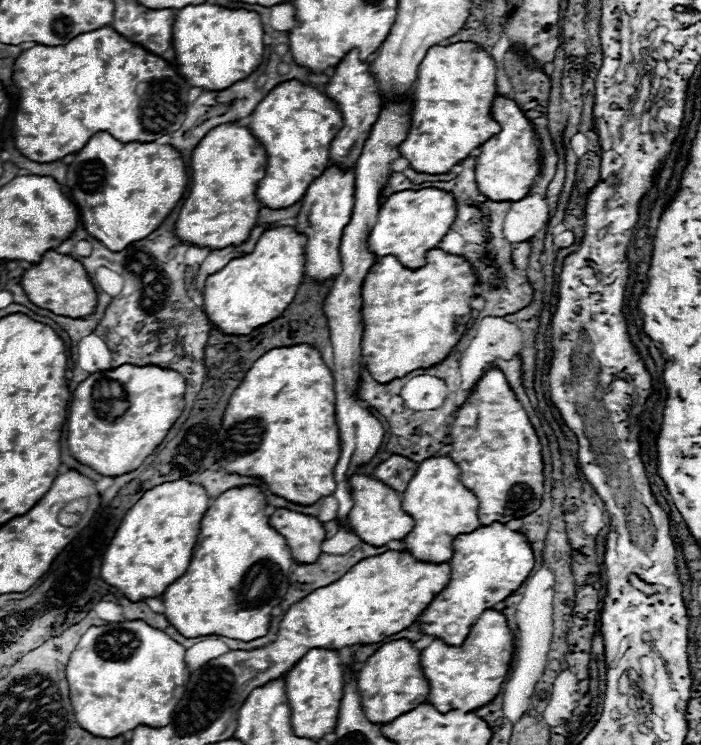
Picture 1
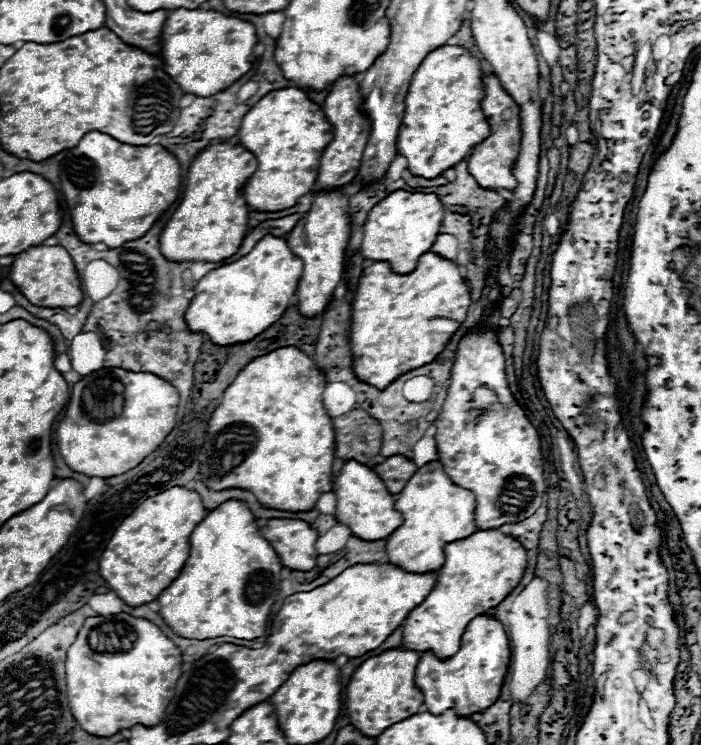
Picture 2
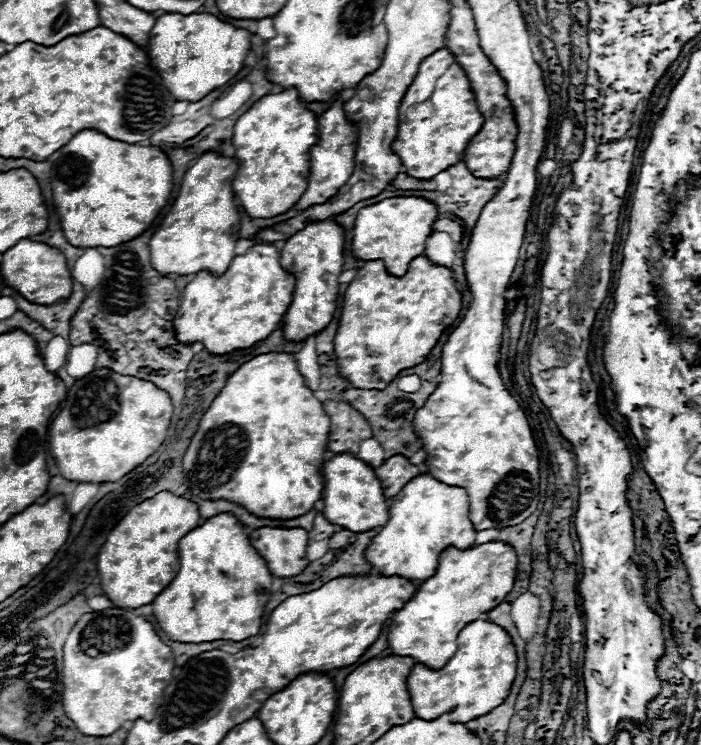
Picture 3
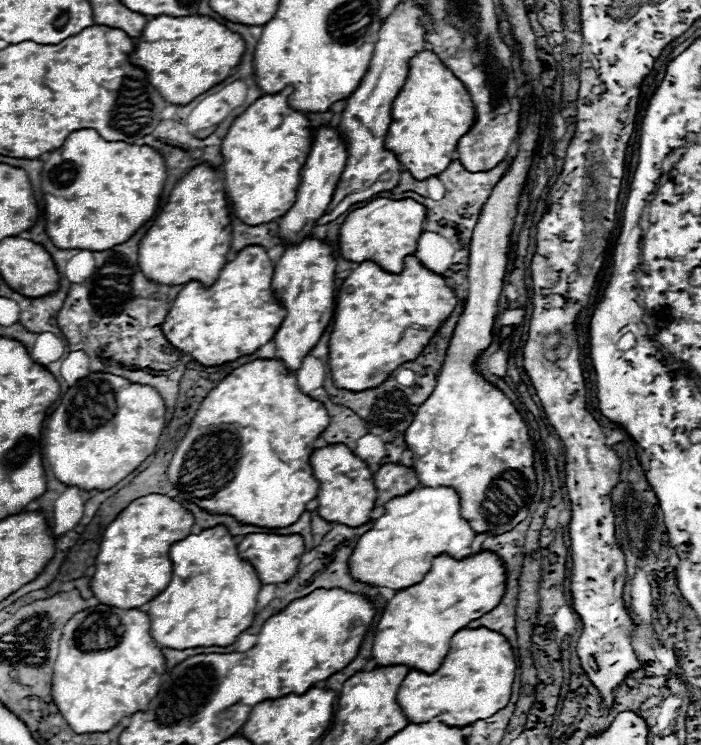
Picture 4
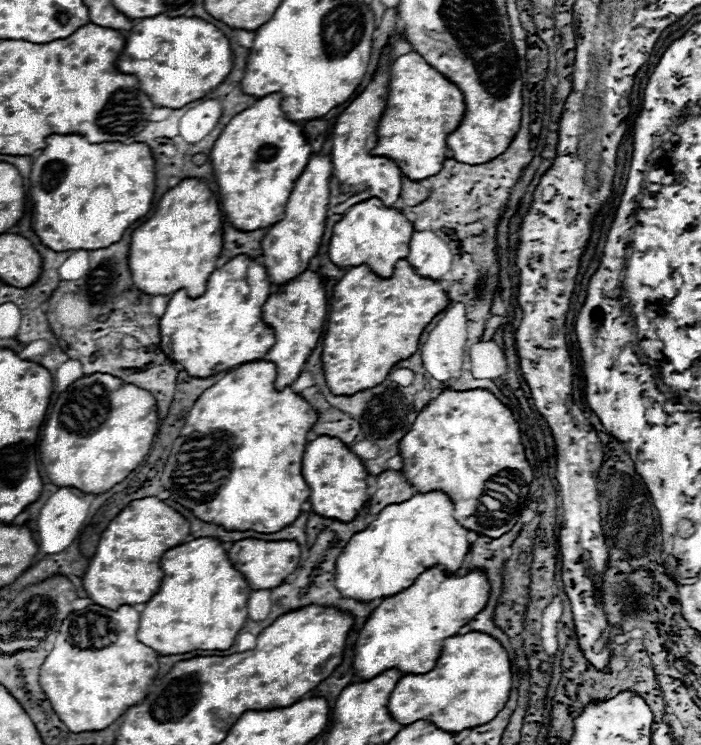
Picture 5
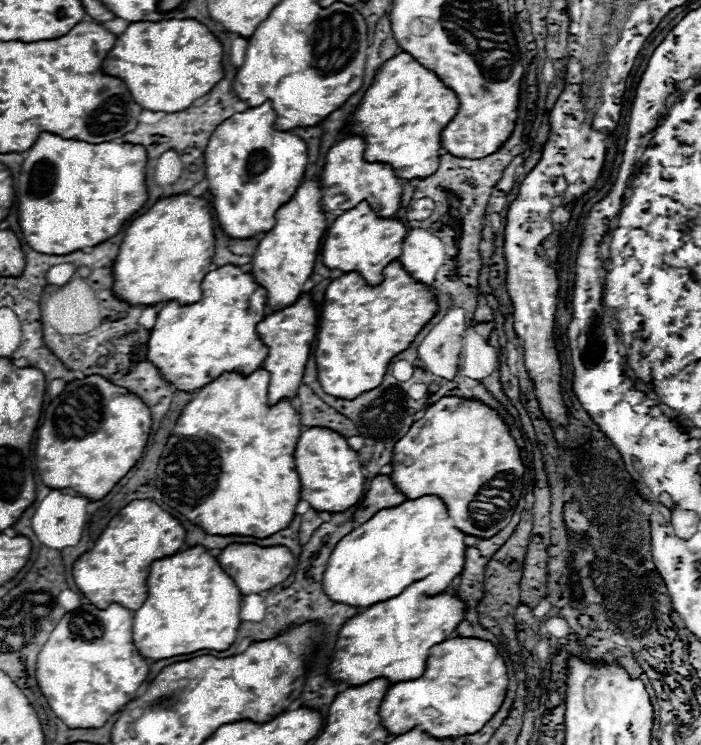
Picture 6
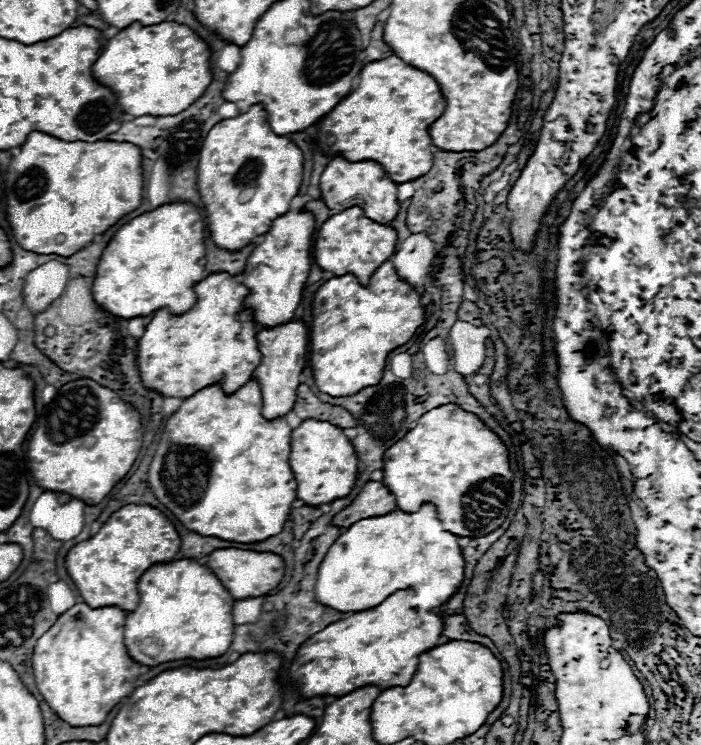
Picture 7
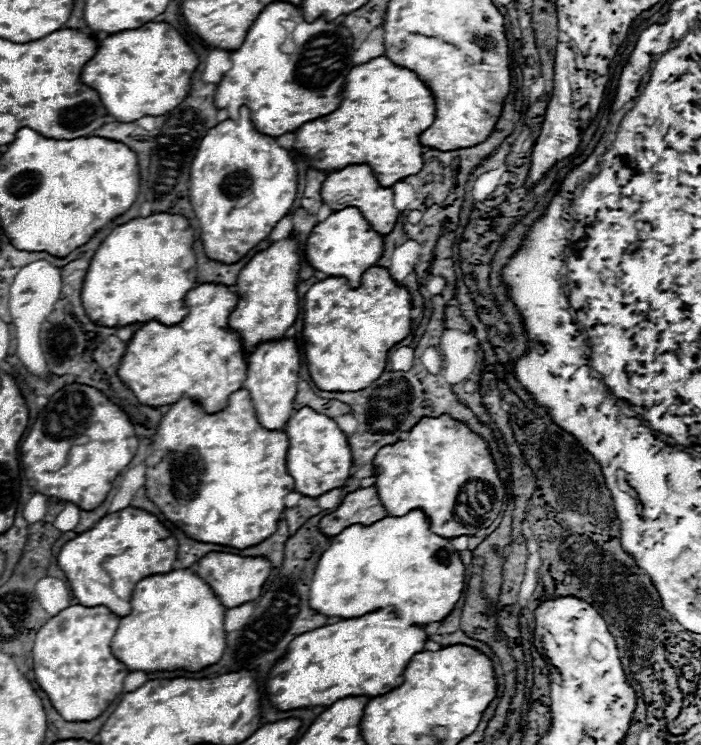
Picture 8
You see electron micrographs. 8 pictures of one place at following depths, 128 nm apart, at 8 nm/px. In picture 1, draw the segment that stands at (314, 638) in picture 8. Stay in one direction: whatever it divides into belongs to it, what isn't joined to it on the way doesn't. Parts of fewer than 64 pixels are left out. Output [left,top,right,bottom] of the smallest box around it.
[418,524,534,646]

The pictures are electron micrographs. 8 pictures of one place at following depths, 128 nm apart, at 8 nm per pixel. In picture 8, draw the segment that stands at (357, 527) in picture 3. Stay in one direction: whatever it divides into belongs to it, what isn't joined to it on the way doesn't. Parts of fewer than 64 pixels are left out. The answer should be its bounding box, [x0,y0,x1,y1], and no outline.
[284,408,352,496]

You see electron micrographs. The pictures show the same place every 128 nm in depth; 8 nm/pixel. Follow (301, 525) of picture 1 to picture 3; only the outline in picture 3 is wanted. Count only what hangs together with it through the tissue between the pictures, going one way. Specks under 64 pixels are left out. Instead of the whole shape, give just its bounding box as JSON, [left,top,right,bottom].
[250,528,310,578]

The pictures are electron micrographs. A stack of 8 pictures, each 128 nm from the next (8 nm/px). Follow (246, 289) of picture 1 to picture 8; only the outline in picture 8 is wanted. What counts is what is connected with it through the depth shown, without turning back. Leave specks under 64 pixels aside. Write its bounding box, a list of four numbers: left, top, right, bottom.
[118,284,248,414]

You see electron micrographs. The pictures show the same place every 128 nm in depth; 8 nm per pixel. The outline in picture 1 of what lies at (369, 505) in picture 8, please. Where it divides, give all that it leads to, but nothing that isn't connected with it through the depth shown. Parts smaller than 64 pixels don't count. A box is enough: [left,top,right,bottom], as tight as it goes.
[374,456,418,492]

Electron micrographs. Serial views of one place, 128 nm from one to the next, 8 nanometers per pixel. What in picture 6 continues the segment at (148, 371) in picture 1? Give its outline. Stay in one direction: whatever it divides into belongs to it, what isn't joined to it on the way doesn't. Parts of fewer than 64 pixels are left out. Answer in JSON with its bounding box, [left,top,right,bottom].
[36,374,152,500]

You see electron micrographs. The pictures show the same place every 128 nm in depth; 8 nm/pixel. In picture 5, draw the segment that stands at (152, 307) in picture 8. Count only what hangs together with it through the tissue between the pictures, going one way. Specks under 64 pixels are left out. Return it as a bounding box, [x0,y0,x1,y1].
[128,178,224,298]

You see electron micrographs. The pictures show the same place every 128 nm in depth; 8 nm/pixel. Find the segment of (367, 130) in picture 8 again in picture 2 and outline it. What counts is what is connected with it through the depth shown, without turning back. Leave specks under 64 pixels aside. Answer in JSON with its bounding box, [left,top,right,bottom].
[396,44,492,176]

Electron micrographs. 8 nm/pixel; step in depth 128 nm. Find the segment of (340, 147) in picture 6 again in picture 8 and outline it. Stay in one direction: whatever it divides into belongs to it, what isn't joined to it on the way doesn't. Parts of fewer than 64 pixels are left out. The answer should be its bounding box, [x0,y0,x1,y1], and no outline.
[322,164,398,234]

